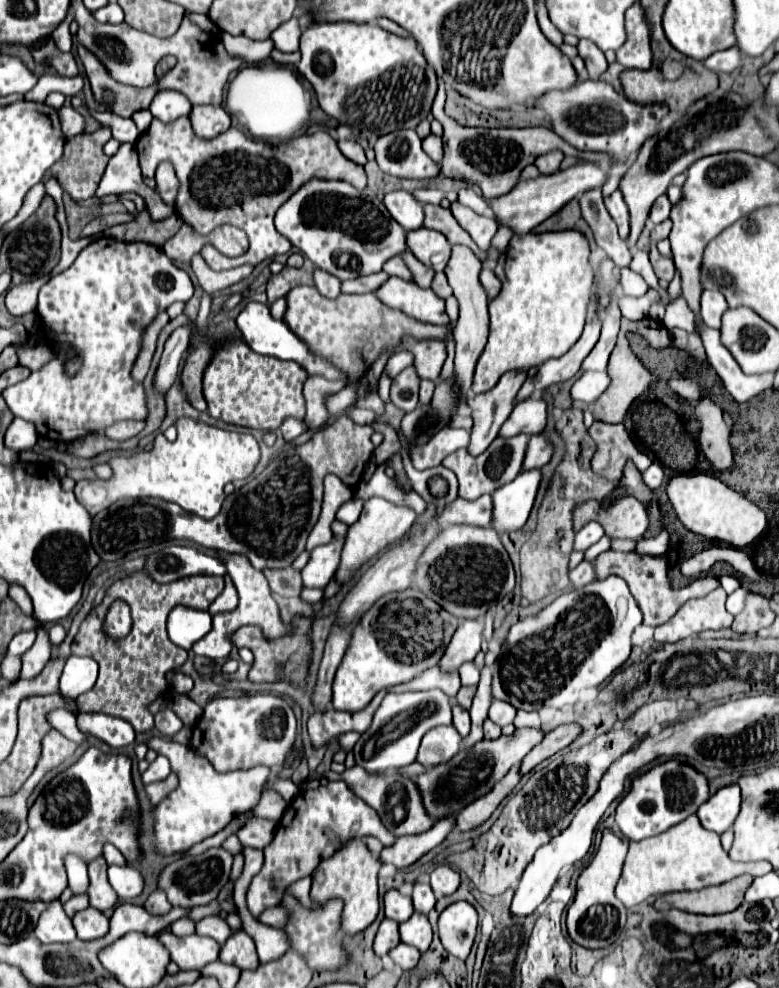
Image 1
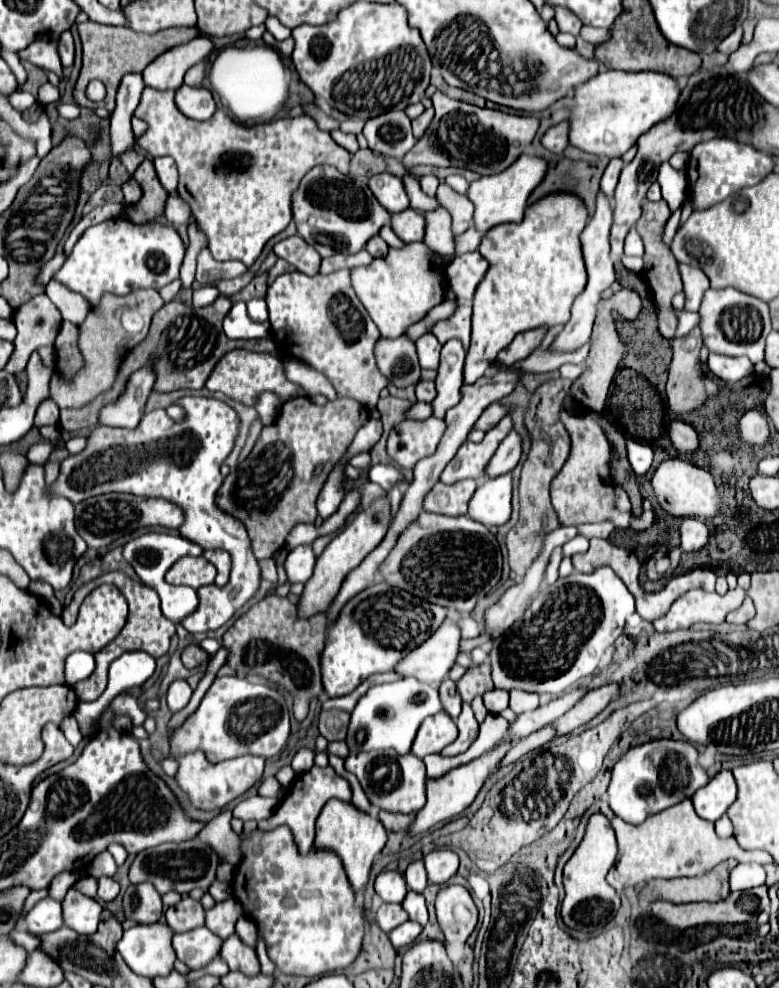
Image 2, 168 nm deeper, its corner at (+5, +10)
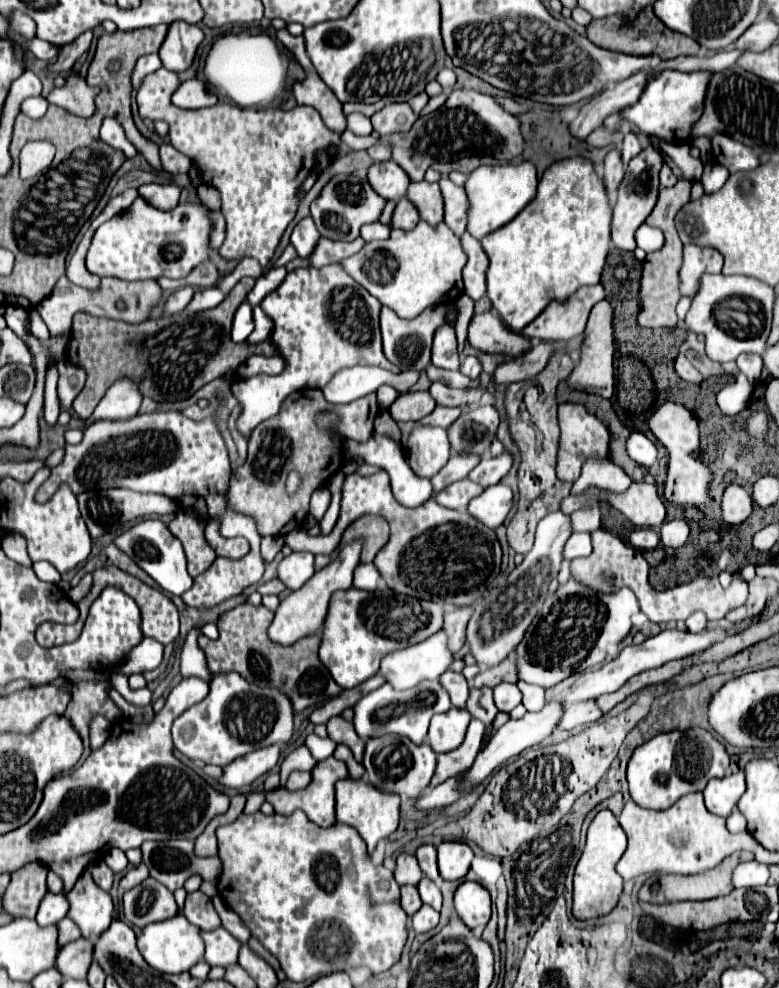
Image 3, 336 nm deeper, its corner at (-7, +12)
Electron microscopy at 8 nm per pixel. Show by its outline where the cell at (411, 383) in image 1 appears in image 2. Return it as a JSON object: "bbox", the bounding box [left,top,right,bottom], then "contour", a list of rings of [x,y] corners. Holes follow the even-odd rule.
{"bbox":[376,336,420,388],"contour":[[[402,336],[396,340],[380,338],[376,344],[376,358],[380,372],[396,388],[406,388],[420,380],[420,364],[414,342]]]}

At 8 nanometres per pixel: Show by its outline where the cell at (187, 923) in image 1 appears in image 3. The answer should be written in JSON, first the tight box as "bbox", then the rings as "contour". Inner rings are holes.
{"bbox":[184,890,220,930],"contour":[[[200,890],[188,894],[186,904],[184,904],[184,916],[192,924],[196,924],[198,928],[202,928],[202,930],[220,928],[220,918],[218,918],[218,914],[216,914],[210,898],[206,894],[202,894]]]}

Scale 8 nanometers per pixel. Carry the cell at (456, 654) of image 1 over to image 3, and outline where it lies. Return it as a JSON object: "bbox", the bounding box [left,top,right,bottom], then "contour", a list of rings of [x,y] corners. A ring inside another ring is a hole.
{"bbox":[378,632,452,690],"contour":[[[436,632],[428,640],[384,656],[378,674],[396,690],[408,690],[422,680],[438,680],[448,670],[452,652],[446,648],[446,634]]]}

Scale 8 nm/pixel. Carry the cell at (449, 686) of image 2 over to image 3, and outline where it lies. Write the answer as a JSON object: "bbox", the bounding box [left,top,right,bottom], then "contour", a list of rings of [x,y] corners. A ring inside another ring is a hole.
{"bbox":[440,670,468,708],"contour":[[[452,670],[444,672],[444,676],[440,676],[440,684],[444,686],[444,690],[448,692],[452,704],[456,708],[464,708],[466,706],[466,700],[468,700],[468,682],[462,674],[456,674]]]}

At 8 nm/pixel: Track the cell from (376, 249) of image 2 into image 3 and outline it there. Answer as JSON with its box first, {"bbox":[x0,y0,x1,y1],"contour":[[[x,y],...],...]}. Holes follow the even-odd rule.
{"bbox":[360,222,390,242],"contour":[[[372,222],[372,224],[364,224],[364,228],[360,228],[360,236],[370,242],[370,240],[384,240],[390,236],[390,226],[380,224],[380,222]]]}

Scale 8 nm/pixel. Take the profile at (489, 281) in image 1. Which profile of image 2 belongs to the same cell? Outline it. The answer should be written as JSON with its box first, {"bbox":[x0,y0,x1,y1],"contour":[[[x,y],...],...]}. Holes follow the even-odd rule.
{"bbox":[446,252,488,307],"contour":[[[468,252],[454,258],[446,268],[446,278],[450,288],[456,292],[458,302],[470,302],[473,307],[476,286],[482,282],[484,274],[488,272],[488,262],[482,258],[480,252]]]}

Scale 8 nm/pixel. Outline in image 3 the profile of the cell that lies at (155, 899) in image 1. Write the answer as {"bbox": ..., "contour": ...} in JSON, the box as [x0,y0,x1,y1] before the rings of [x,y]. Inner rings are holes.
{"bbox":[124,878,178,928],"contour":[[[146,878],[136,888],[124,892],[124,918],[136,928],[144,928],[150,922],[160,922],[176,916],[178,906],[174,894],[158,880]]]}

